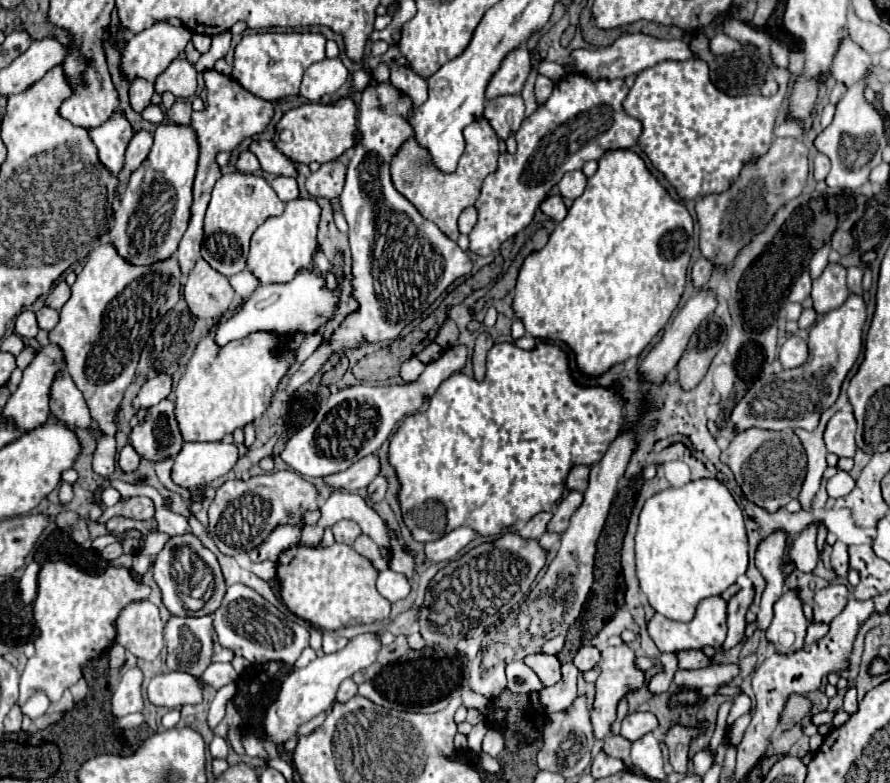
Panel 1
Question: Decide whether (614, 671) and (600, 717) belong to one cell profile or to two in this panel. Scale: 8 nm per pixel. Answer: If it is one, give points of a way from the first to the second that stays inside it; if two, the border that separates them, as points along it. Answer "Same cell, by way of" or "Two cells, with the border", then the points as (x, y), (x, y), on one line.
Same cell, by way of (607, 694)

